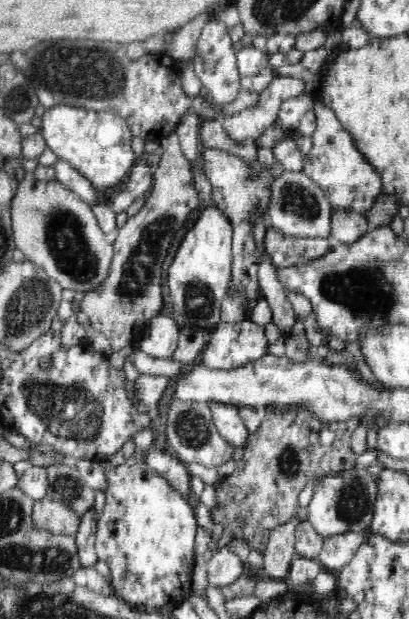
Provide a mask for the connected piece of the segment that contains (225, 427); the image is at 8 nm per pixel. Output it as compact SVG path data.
M209 403L209 405L219 436L233 449L243 449L245 445L247 446L251 434L239 415L238 407L222 403Z

